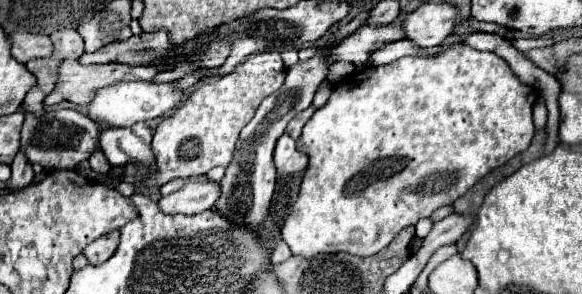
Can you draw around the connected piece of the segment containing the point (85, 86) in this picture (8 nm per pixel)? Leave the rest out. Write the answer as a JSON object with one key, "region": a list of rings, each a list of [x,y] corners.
{"region":[[[64,59],[58,65],[58,83],[54,87],[54,91],[44,99],[46,105],[58,105],[60,101],[70,101],[76,105],[88,105],[88,101],[92,99],[92,93],[104,85],[112,85],[118,81],[142,81],[142,79],[152,79],[156,75],[156,69],[148,67],[130,67],[130,65],[120,65],[120,63],[106,63],[106,65],[80,65],[78,61],[70,61]]]}

